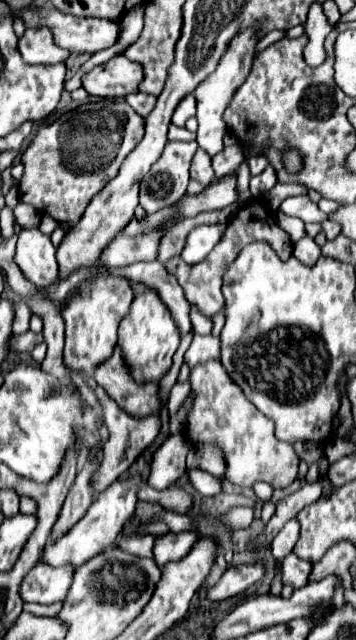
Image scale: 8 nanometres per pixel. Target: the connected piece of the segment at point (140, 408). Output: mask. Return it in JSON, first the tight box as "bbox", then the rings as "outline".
{"bbox":[93,346,159,416],"outline":[[[119,346],[113,356],[97,368],[93,378],[125,412],[133,416],[147,416],[159,410],[159,384],[137,384],[129,372],[129,364],[125,364],[121,356]]]}

